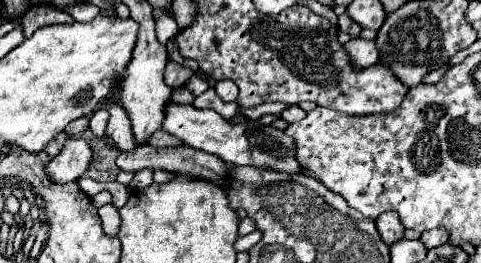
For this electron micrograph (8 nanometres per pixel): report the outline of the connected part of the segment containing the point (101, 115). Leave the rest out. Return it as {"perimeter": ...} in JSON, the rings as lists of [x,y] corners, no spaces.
{"perimeter":[[[98,109],[93,114],[95,115],[90,117],[89,128],[97,138],[100,138],[105,135],[109,114],[105,109]]]}

